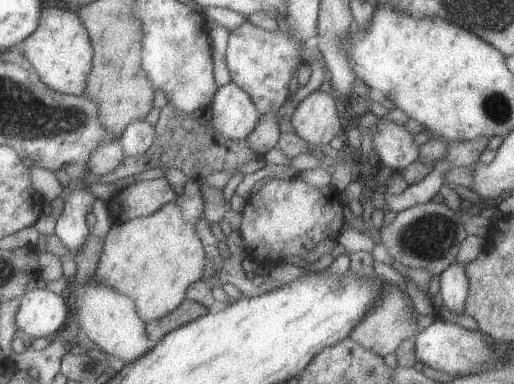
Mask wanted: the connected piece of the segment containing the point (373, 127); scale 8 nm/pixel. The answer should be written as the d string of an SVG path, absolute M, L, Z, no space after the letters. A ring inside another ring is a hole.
M371 113L359 119L360 127L370 132L373 150L379 157L379 167L388 168L397 173L406 169L420 158L420 146L414 141L404 125L392 123Z

